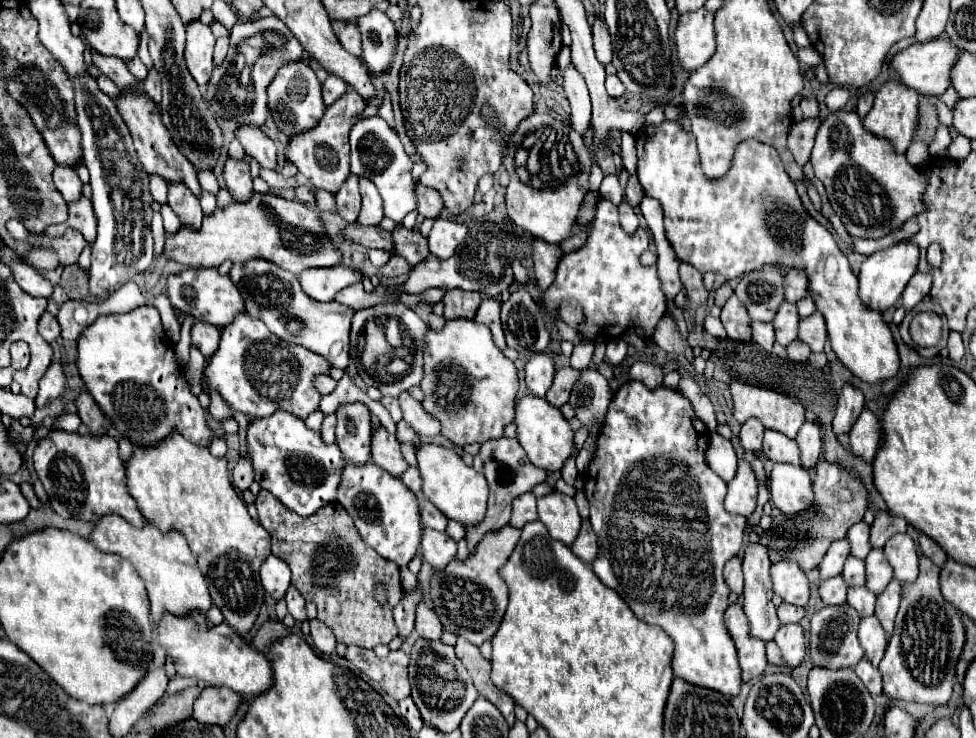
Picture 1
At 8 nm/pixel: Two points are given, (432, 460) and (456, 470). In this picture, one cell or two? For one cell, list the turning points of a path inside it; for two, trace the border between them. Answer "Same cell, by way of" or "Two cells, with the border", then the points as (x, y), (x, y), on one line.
Same cell, by way of (444, 467)

